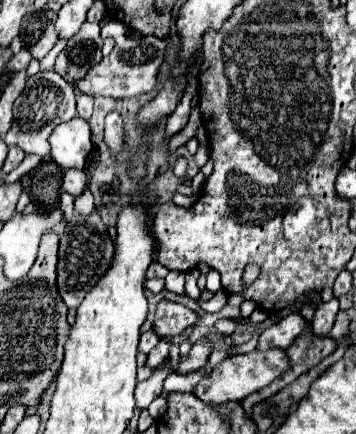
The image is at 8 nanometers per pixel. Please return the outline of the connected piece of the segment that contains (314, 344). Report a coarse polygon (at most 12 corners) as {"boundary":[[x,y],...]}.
{"boundary":[[301,334],[287,350],[293,368],[269,388],[241,402],[247,416],[255,402],[291,384],[333,354],[337,342]]}

